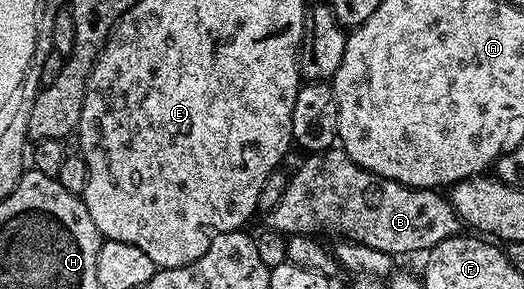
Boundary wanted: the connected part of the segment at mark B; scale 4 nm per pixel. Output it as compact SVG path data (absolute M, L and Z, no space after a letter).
M340 149L323 153L312 153L306 161L289 176L284 196L276 207L263 216L263 226L281 235L312 235L320 228L338 233L349 242L368 245L395 257L422 250L429 252L440 241L459 234L460 220L445 194L434 189L411 188L391 179L380 178L351 161L350 156Z

